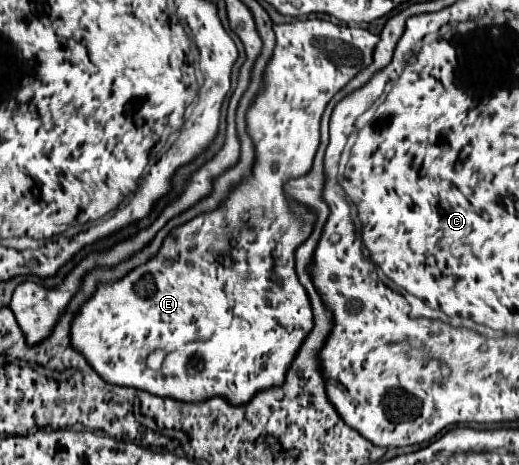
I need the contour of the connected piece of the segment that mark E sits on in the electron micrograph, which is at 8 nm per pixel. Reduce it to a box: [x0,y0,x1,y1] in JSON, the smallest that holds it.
[71,18,379,406]

